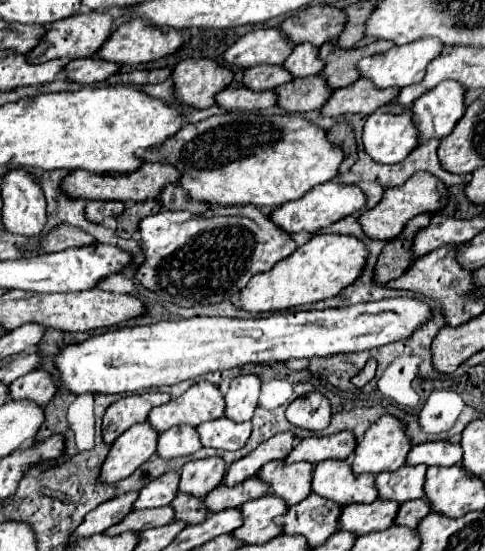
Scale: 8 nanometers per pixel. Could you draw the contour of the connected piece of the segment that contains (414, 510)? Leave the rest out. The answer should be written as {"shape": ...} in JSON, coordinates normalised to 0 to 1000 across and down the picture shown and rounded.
{"shape":[[[856,906],[856,909],[839,909],[839,913],[827,913],[827,924],[819,931],[819,942],[814,949],[819,953],[835,953],[835,956],[847,956],[856,960],[864,953],[864,946],[889,931],[889,917],[872,906]]]}

